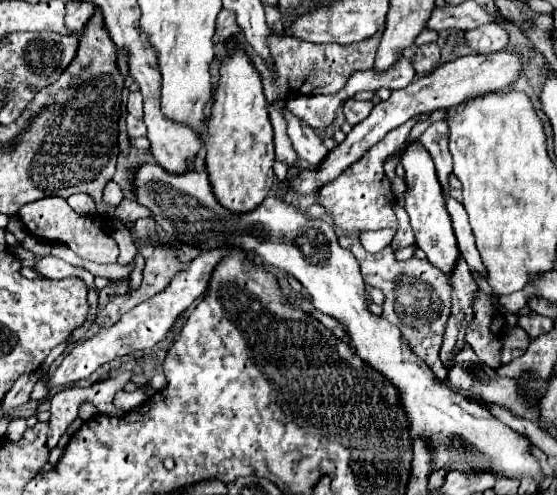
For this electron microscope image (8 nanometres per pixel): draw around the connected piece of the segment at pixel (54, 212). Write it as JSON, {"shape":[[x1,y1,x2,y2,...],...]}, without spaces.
{"shape":[[49,196,49,198,41,198,35,202,29,202,25,206,21,206,19,210,19,218,23,220,23,224,27,226,29,234,35,238,43,238,47,242,59,242,69,246,75,254,79,254,83,260,91,260,91,262,117,262,119,256,119,248,117,242,113,240,111,234,107,234,105,230,105,222,101,218,91,218,91,216,81,216,75,214,65,198,57,198,57,196]]}

